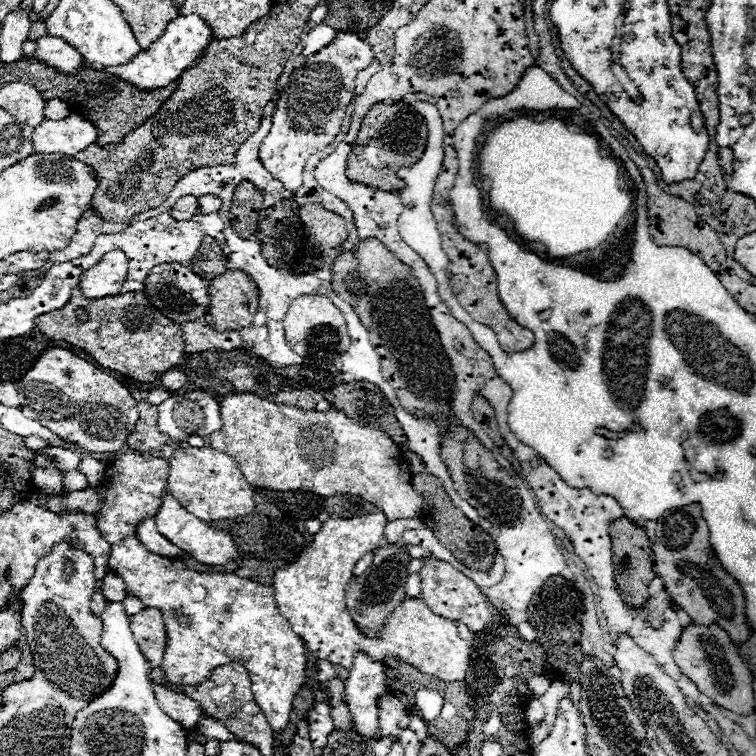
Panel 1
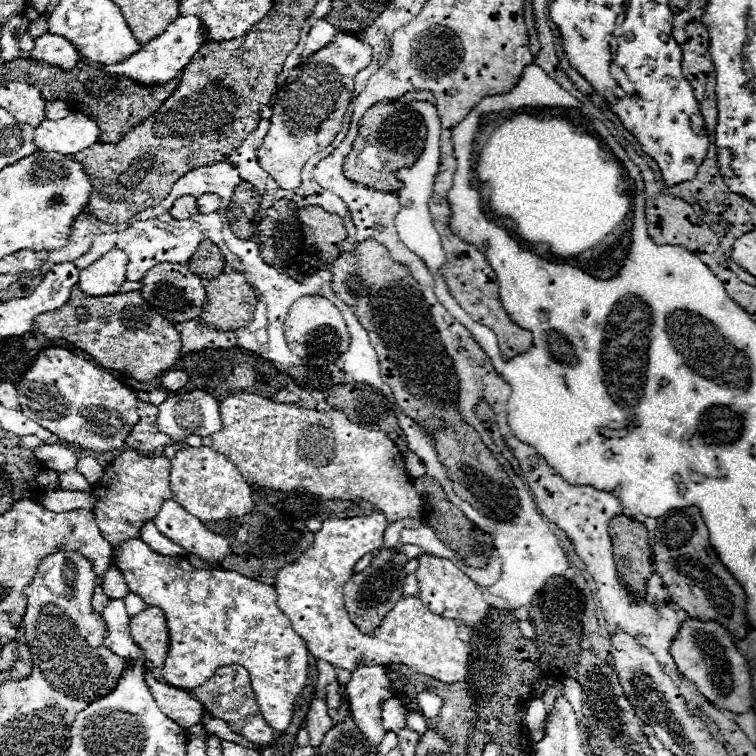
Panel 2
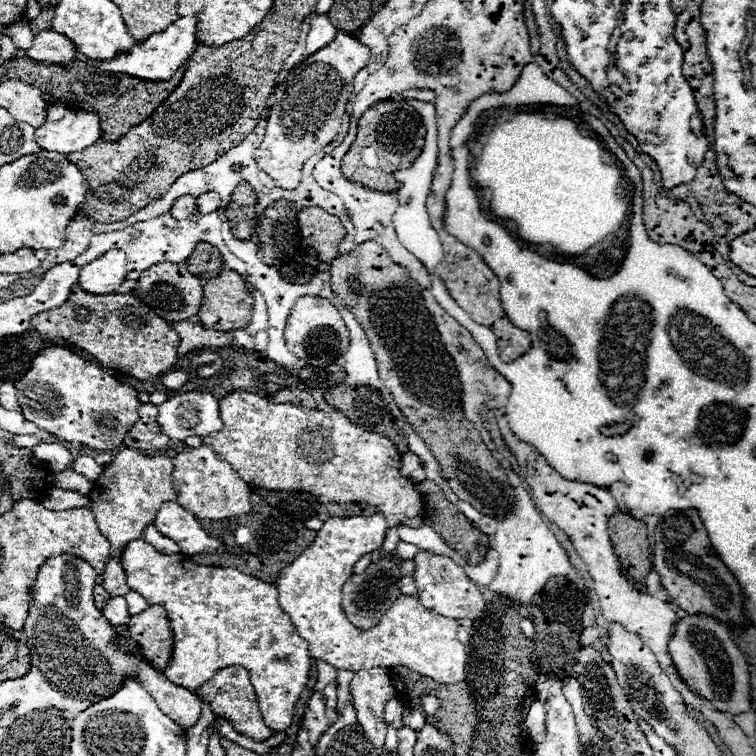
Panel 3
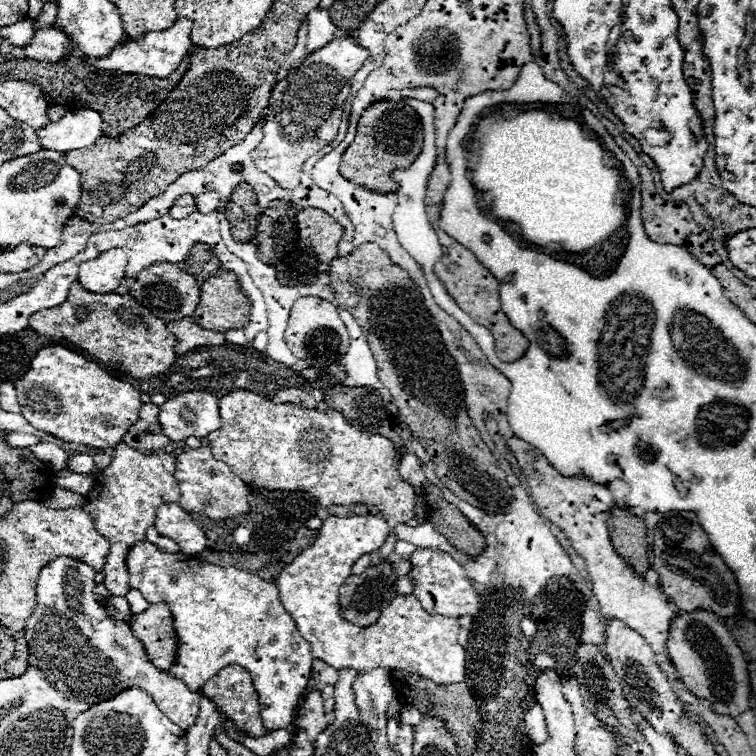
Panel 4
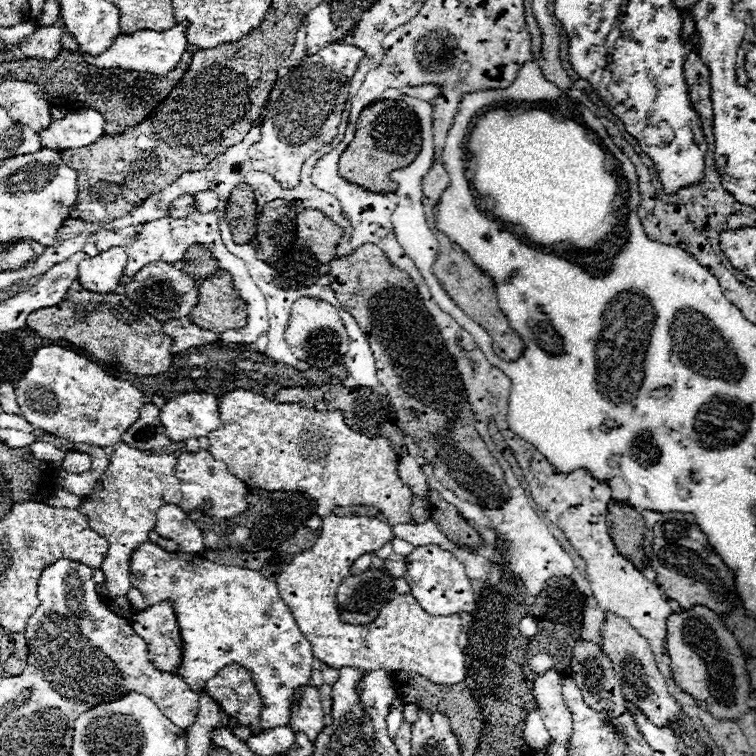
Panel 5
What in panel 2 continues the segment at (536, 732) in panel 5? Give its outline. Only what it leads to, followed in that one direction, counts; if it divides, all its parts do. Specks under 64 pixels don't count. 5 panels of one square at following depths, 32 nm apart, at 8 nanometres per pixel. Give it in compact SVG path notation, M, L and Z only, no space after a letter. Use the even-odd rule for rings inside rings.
M534 698L524 716L524 724L530 731L540 731L546 726L546 706L540 698Z

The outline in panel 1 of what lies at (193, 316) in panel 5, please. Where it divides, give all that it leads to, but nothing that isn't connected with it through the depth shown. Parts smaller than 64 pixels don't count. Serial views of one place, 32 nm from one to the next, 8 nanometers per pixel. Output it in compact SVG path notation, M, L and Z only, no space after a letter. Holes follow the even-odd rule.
M228 270L208 282L208 316L204 320L216 330L240 330L250 326L258 310L258 288L240 270Z

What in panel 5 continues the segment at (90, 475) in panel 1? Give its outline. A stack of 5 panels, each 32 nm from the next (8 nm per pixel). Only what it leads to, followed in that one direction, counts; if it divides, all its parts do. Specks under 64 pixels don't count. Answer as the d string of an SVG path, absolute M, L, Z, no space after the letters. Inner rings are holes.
M70 450L70 452L66 452L60 468L70 472L70 474L82 474L82 472L90 470L90 466L92 466L92 456L90 454Z

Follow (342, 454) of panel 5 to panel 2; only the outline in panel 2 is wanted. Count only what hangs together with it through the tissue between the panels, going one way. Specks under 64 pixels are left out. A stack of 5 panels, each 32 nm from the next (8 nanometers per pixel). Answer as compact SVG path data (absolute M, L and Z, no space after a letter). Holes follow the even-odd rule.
M236 392L220 402L220 414L224 426L218 434L210 436L210 446L234 462L250 486L282 492L304 488L320 500L366 500L386 516L388 524L422 514L422 498L404 474L404 458L396 444L384 432L356 426L340 410L308 410L294 404L276 404L256 394Z

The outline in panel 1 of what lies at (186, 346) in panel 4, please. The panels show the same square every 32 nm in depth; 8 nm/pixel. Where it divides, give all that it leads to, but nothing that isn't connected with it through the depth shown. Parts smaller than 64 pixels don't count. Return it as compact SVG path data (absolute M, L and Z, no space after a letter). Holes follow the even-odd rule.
M202 320L196 322L182 322L180 324L184 332L184 350L188 352L204 352L204 350L234 350L242 348L240 334L236 330L230 332L218 332L212 330Z

